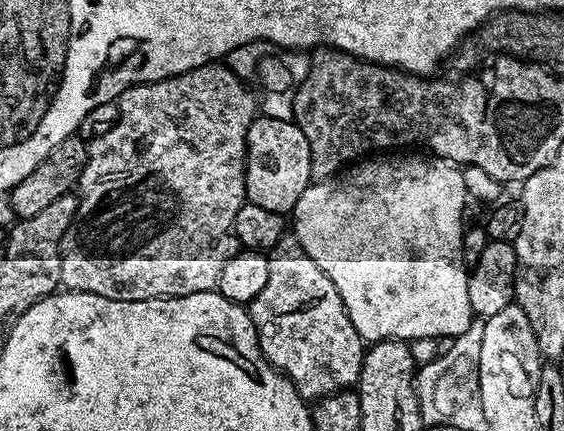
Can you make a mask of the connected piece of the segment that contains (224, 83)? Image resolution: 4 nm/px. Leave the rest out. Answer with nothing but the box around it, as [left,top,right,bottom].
[60,64,258,302]

